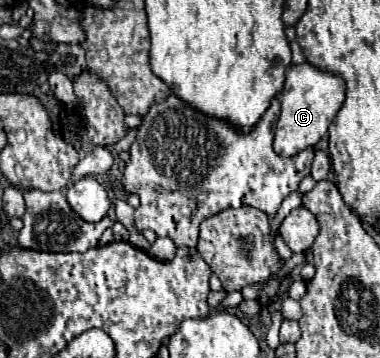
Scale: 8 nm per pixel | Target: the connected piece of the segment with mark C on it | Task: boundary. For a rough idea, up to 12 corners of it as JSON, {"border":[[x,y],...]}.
{"border":[[291,65],[275,153],[315,147],[343,101],[343,79]]}

